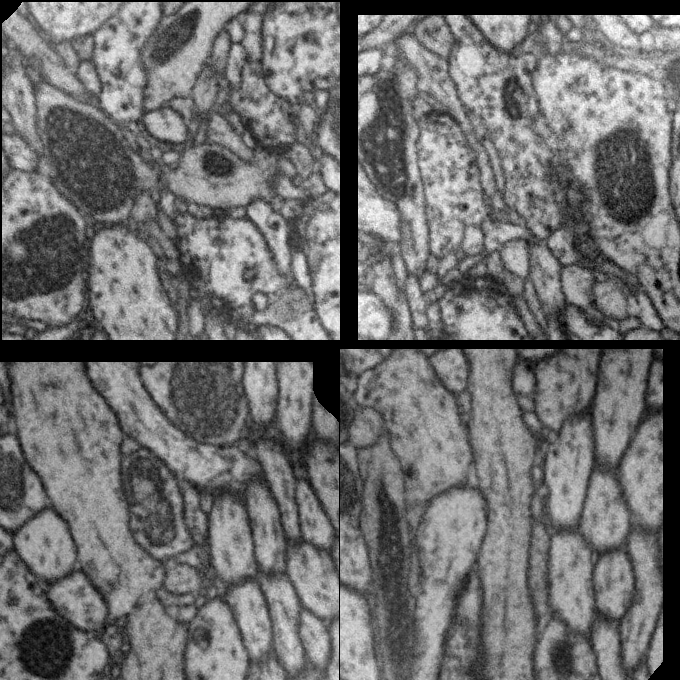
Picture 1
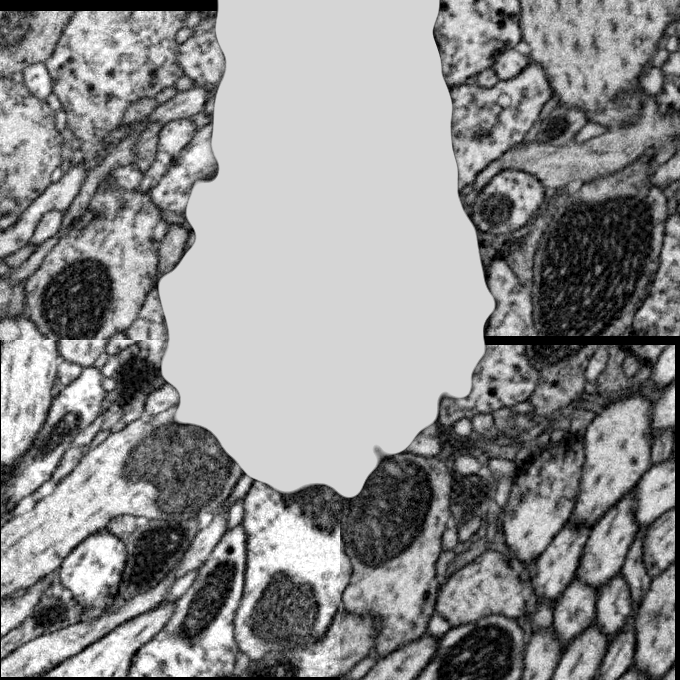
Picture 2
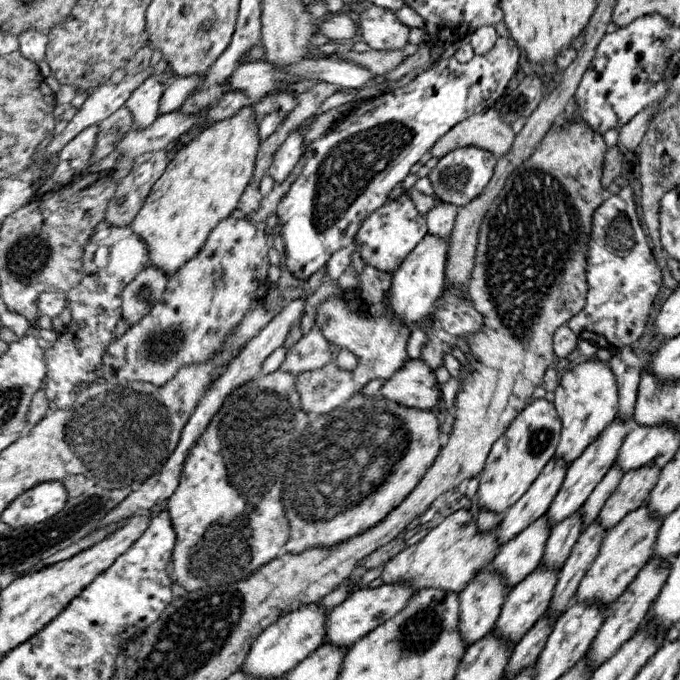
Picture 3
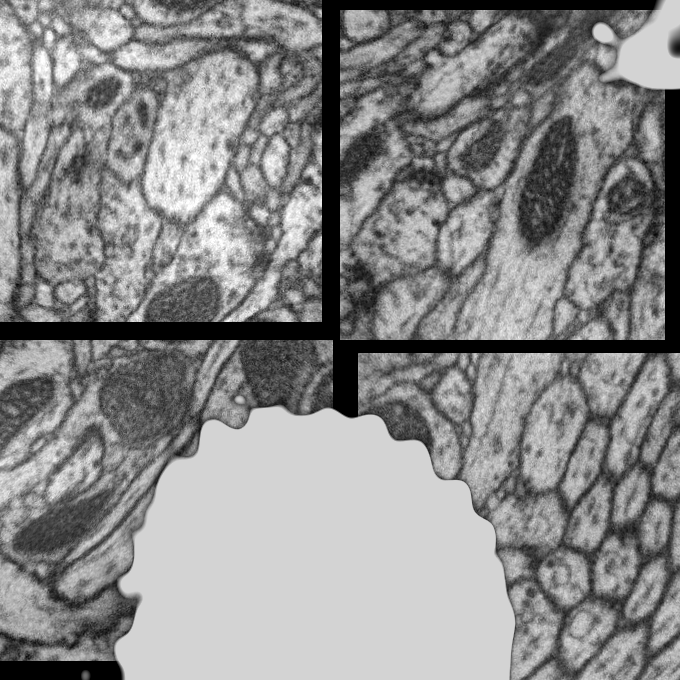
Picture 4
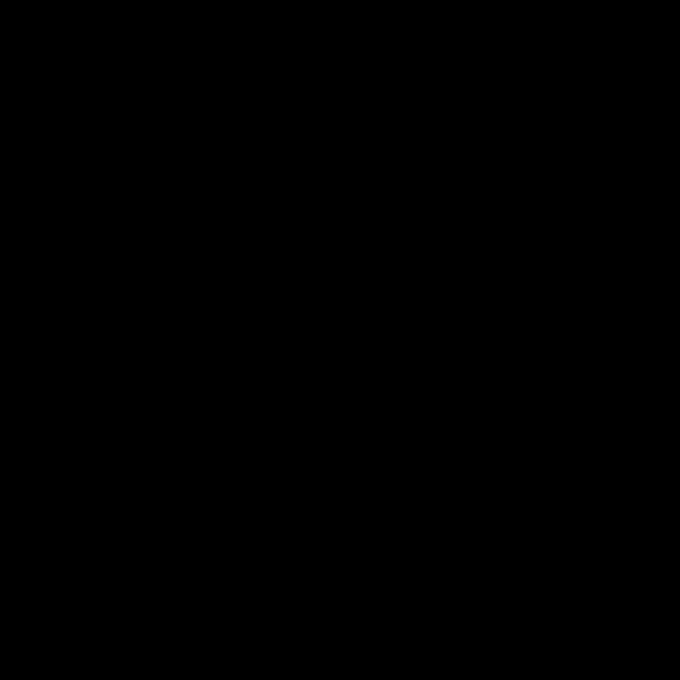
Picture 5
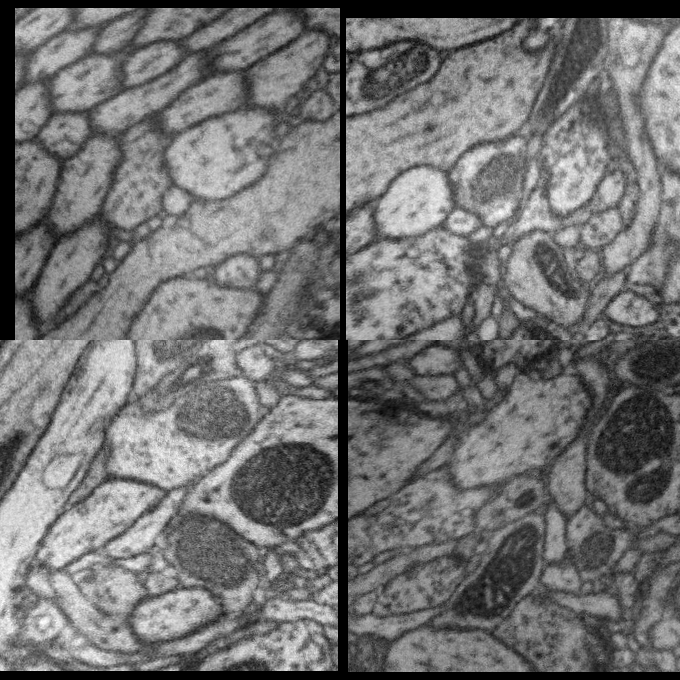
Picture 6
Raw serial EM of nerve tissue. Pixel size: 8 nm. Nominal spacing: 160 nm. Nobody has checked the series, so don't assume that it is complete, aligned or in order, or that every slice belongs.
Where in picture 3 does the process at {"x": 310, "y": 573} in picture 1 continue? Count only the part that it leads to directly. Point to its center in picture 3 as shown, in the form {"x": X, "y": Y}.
{"x": 632, "y": 491}

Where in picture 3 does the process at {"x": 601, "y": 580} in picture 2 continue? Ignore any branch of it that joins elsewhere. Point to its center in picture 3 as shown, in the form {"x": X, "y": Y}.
{"x": 582, "y": 476}

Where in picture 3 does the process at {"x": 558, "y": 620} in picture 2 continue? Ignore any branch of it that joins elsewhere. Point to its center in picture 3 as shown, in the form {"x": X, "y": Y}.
{"x": 522, "y": 555}

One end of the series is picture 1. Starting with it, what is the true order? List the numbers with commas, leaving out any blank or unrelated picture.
1, 6, 4, 3, 2

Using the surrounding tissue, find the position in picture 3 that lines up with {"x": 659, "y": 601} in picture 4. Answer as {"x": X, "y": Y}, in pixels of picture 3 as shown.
{"x": 584, "y": 598}

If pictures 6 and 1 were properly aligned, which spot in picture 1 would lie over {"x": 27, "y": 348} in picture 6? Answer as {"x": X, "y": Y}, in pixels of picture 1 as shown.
{"x": 518, "y": 610}

